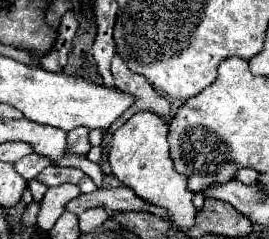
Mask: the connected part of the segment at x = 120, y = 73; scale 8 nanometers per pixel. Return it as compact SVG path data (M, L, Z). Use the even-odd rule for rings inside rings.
M116 54L114 60L112 60L112 74L114 74L114 80L116 80L116 88L120 88L120 90L124 90L124 92L128 92L128 94L134 96L134 106L130 106L108 130L104 130L104 134L106 134L106 132L114 134L130 116L134 116L134 114L140 112L140 110L156 112L158 116L166 118L168 124L172 122L174 112L172 112L170 100L168 100L166 96L158 94L158 92L152 88L152 84L150 84L144 76L132 72L132 70L124 64L124 60L122 60L118 54Z

